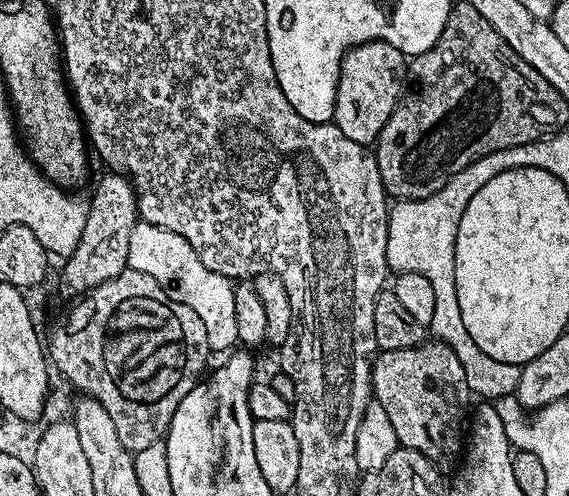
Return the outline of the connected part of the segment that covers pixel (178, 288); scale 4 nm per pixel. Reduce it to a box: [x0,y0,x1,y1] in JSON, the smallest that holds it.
[127,219,238,353]

